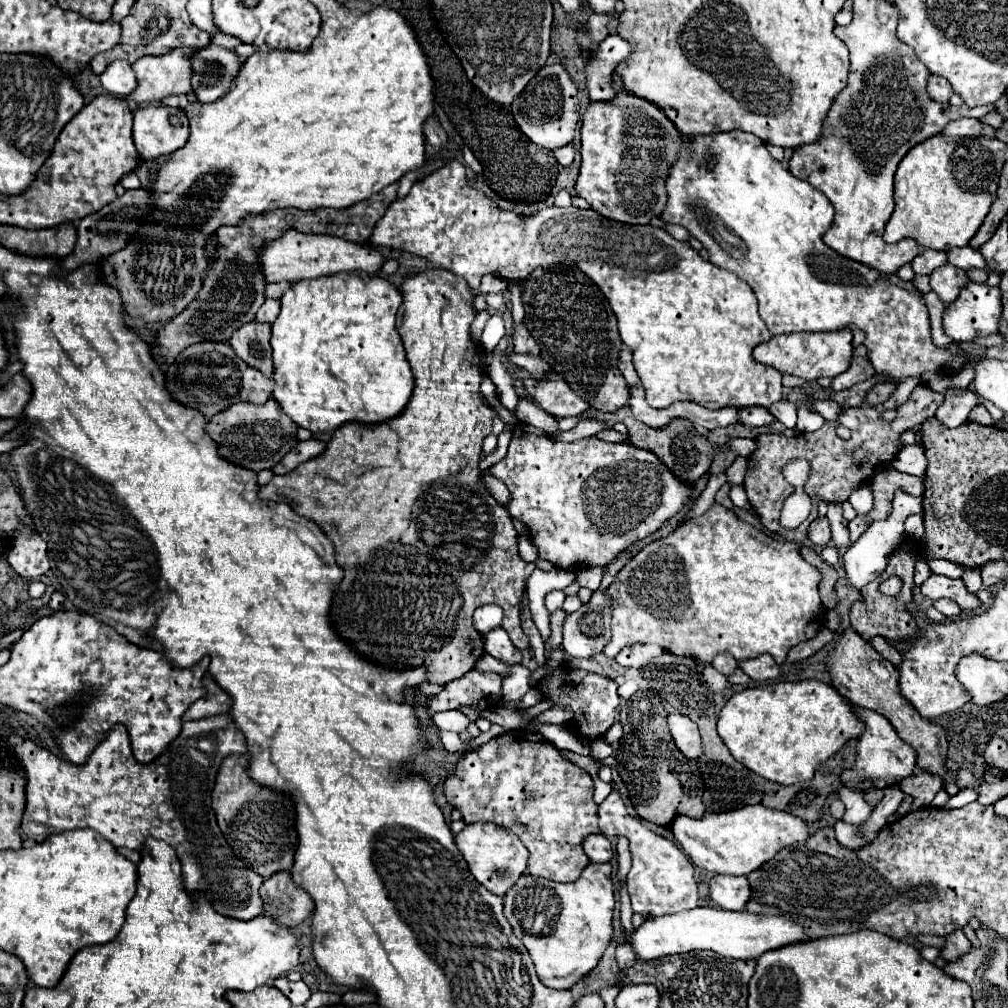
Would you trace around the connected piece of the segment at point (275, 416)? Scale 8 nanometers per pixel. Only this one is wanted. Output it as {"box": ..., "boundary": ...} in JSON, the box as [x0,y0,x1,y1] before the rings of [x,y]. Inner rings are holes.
{"box":[207,399,297,471],"boundary":[[[275,399],[267,401],[265,405],[235,403],[209,419],[207,433],[219,445],[221,457],[253,471],[275,467],[283,459],[283,455],[287,455],[287,451],[291,451],[291,447],[297,443],[297,425],[287,419],[287,415],[283,415]]]}

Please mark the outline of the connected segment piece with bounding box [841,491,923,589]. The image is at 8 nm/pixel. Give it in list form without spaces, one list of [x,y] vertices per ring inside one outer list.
[[[901,491],[895,493],[893,513],[885,521],[873,521],[873,525],[841,557],[849,585],[853,585],[855,589],[863,589],[867,583],[871,583],[873,579],[877,579],[885,571],[887,555],[891,555],[903,543],[903,537],[905,537],[903,521],[905,521],[905,517],[909,517],[913,513],[921,513],[921,511],[923,511],[921,497],[913,497],[913,495],[907,495]]]

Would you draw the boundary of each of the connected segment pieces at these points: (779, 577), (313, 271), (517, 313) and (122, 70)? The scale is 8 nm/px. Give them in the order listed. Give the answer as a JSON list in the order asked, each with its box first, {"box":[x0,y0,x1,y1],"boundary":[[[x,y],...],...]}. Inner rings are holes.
[{"box":[603,503,825,663],"boundary":[[[715,503],[701,517],[685,521],[667,537],[645,545],[615,575],[609,585],[609,595],[615,603],[611,641],[603,649],[603,655],[615,659],[627,645],[655,643],[673,655],[703,661],[713,661],[719,653],[731,653],[737,663],[743,663],[769,653],[777,663],[783,663],[791,647],[811,639],[823,625],[825,609],[817,593],[819,581],[819,571],[799,555],[797,543],[777,541],[741,521],[735,511]]]},{"box":[259,229,383,283],"boundary":[[[295,229],[287,231],[279,239],[265,243],[259,251],[259,265],[267,283],[279,283],[279,281],[297,283],[301,279],[315,279],[315,277],[335,275],[341,271],[355,271],[355,269],[375,275],[381,263],[383,263],[383,257],[367,245],[355,245],[351,241],[329,237],[329,235],[301,233]]]},{"box":[509,283,523,323],"boundary":[[[517,283],[509,285],[511,297],[509,297],[509,309],[513,315],[513,323],[523,323],[523,305],[521,305],[521,287]]]},{"box":[99,61,137,97],"boundary":[[[113,61],[99,77],[101,77],[101,85],[107,89],[107,93],[117,95],[117,97],[127,97],[137,85],[131,65],[123,63],[123,61]]]}]

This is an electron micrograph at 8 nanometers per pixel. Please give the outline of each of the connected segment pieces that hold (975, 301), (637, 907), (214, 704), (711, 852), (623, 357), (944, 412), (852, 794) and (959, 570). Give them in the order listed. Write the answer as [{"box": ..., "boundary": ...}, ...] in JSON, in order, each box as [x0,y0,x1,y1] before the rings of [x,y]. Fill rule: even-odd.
[{"box":[943,283,1003,341],"boundary":[[[969,283],[959,297],[947,305],[943,313],[943,329],[945,333],[957,341],[975,341],[981,335],[991,335],[999,331],[999,313],[1003,313],[1003,301],[999,287],[989,287],[985,283]]]},{"box":[599,785,697,919],"boundary":[[[613,785],[607,799],[599,805],[599,829],[603,835],[625,835],[629,839],[633,867],[627,875],[627,887],[631,895],[631,905],[635,913],[641,913],[645,919],[661,917],[667,913],[677,913],[697,907],[697,883],[693,879],[693,865],[689,857],[669,839],[649,831],[641,819],[627,813],[625,803],[621,801],[619,789]]]},{"box":[183,675,231,721],"boundary":[[[209,675],[203,677],[203,687],[207,689],[207,693],[201,699],[197,699],[185,711],[183,721],[197,721],[197,719],[203,719],[203,717],[213,717],[213,715],[227,713],[227,709],[231,705],[229,695]]]},{"box":[669,805,809,875],"boundary":[[[747,805],[727,813],[707,813],[701,819],[677,815],[669,829],[681,849],[691,857],[693,865],[723,875],[749,875],[769,861],[779,849],[809,837],[803,819],[777,809],[767,809],[763,805]]]},{"box":[619,345,639,385],"boundary":[[[625,345],[621,347],[619,369],[621,369],[621,373],[623,373],[623,377],[625,377],[625,381],[627,381],[629,385],[637,385],[637,383],[639,383],[639,375],[637,375],[637,371],[635,371],[633,363],[631,363],[631,349],[625,347]]]},{"box":[935,389,979,427],"boundary":[[[963,389],[963,391],[949,391],[945,395],[943,405],[937,409],[935,417],[945,425],[945,427],[959,427],[967,421],[969,411],[979,405],[979,399],[973,391]]]},{"box":[837,785,873,825],"boundary":[[[845,785],[839,787],[837,791],[837,797],[845,803],[845,821],[847,825],[863,825],[871,813],[873,813],[873,807],[863,799],[863,793],[861,791],[855,791],[855,789],[849,789]]]},{"box":[927,561,965,577],"boundary":[[[927,561],[931,571],[933,573],[941,573],[941,575],[947,575],[947,577],[963,577],[965,573],[965,567],[959,567],[957,563],[951,563],[951,561]]]}]

